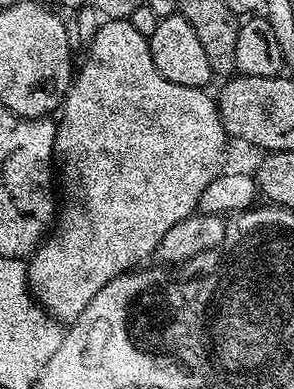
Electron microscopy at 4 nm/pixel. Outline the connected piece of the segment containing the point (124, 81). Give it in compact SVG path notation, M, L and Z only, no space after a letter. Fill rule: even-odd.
M106 19L103 27L94 35L94 40L90 43L90 52L86 55L86 60L82 63L82 68L77 68L70 84L70 92L66 95L66 102L60 108L60 116L56 126L56 141L54 142L54 154L57 166L60 168L60 191L66 194L66 200L61 200L60 210L56 215L56 222L52 230L47 234L44 242L29 256L26 276L30 282L30 294L37 302L41 303L55 319L59 321L72 321L112 281L117 275L124 275L127 271L135 270L139 265L145 264L149 255L153 256L157 252L160 241L172 225L184 221L189 215L195 214L199 210L201 194L212 181L216 180L224 168L227 166L228 158L228 136L222 118L218 112L217 102L213 98L209 99L207 93L201 87L189 87L188 85L176 85L168 81L156 69L156 61L152 61L152 49L147 36L131 25L129 19Z

